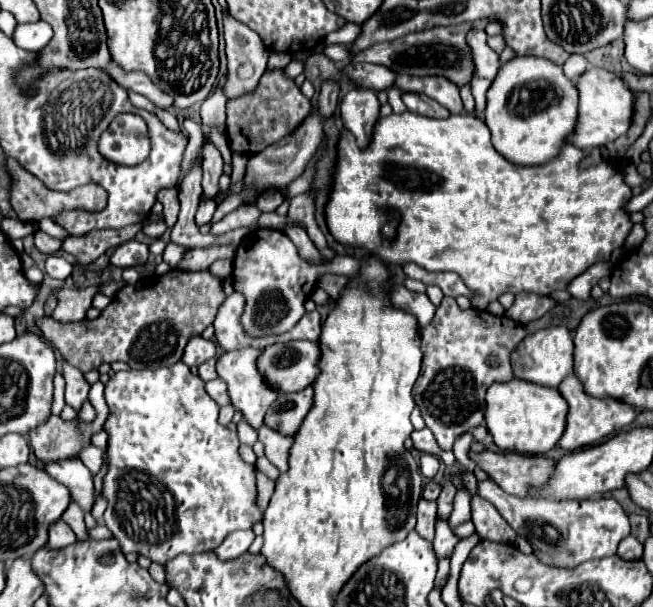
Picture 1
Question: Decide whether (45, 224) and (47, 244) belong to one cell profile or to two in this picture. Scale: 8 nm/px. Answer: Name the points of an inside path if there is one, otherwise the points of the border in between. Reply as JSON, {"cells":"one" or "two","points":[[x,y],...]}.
{"cells":"two","points":[[40,229],[43,232],[46,232],[47,234],[53,236],[53,238],[58,238],[59,240],[63,241]]}

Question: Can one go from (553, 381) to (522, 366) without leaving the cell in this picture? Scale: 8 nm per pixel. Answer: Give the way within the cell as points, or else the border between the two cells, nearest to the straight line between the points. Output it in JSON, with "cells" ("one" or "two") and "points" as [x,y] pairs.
{"cells":"one","points":[[537,374]]}

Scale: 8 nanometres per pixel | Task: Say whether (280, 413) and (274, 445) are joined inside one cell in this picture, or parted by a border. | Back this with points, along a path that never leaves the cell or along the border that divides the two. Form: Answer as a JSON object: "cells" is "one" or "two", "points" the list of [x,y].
{"cells":"two","points":[[264,423],[267,426],[273,428],[273,430],[277,429],[281,434],[294,435]]}

